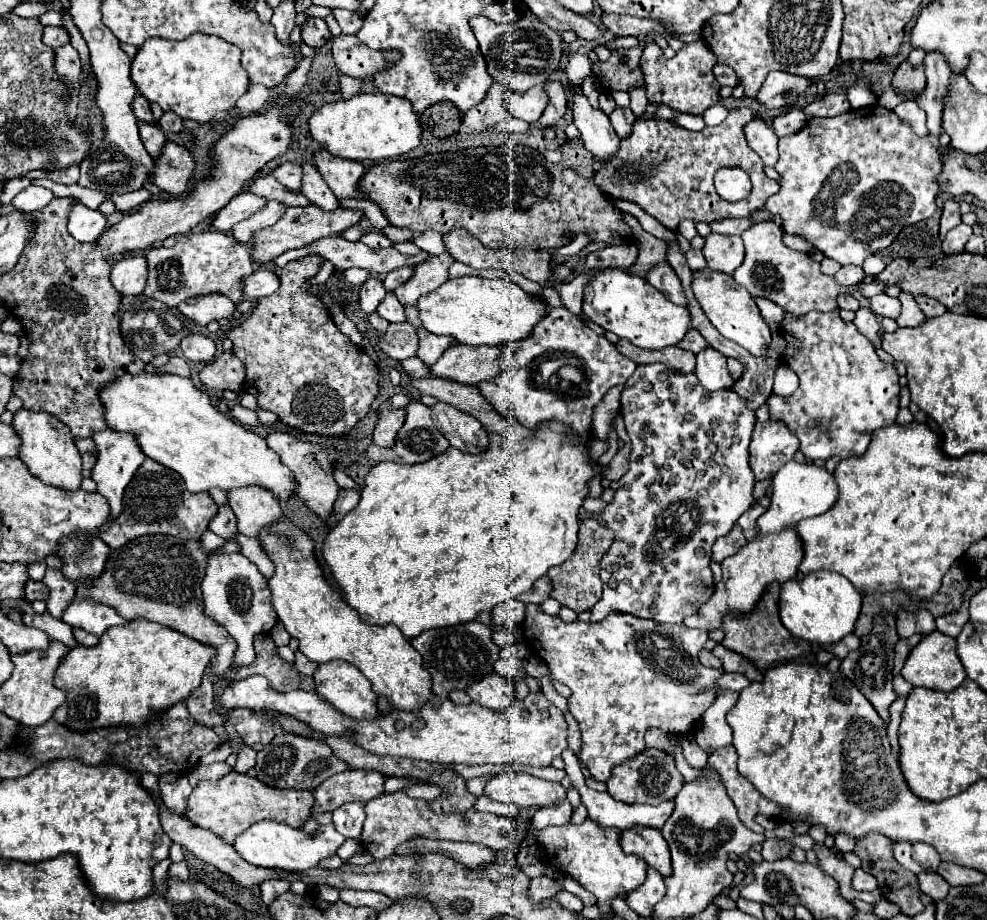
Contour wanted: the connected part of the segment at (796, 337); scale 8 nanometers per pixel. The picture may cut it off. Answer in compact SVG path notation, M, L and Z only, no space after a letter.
M839 310L799 318L785 314L781 334L787 340L783 362L797 374L799 388L787 398L769 396L769 420L785 422L799 438L799 450L811 460L865 454L871 432L895 424L899 412L897 370L879 360L873 344L859 334L853 322L843 322Z

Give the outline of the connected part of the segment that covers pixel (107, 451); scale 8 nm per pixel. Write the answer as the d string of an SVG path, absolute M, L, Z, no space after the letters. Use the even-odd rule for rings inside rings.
M101 430L101 432L95 432L91 436L91 440L95 442L95 446L99 448L99 460L95 464L95 468L91 470L91 478L95 480L97 484L97 492L101 496L107 498L109 506L111 506L111 512L109 512L109 520L99 528L99 532L105 532L113 520L123 512L123 492L127 488L127 484L131 482L133 474L137 472L137 468L143 464L145 456L141 454L141 450L137 450L137 446L133 446L133 438L129 438L127 434L117 434L115 430Z

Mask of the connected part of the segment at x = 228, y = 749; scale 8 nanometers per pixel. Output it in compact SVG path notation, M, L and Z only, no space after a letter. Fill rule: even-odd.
M227 742L227 744L221 744L219 748L215 748L211 754L207 754L207 756L203 756L201 758L201 762L203 764L213 764L213 762L223 762L223 760L227 760L227 756L233 752L233 746Z

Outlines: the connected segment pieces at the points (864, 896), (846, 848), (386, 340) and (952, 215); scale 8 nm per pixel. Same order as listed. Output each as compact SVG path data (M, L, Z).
M815 844L813 846L815 854L817 854L817 860L819 860L819 868L829 874L831 878L837 880L837 886L839 886L839 894L845 898L845 900L865 900L869 904L873 902L879 902L881 900L881 892L879 890L873 890L873 892L855 892L851 888L851 876L853 876L853 868L845 862L845 860L839 860L833 850L829 850L827 846L823 844Z
M839 832L839 834L833 834L833 838L835 838L835 846L837 846L841 852L851 852L851 850L853 850L853 840L855 840L855 838L851 838L849 834Z
M409 322L389 324L387 332L381 334L381 338L379 338L379 346L389 358L393 358L397 362L411 358L417 352L415 328Z
M945 200L943 204L943 214L941 214L941 230L939 234L945 236L951 228L955 228L957 224L961 224L961 212L959 212L959 204L955 200Z

